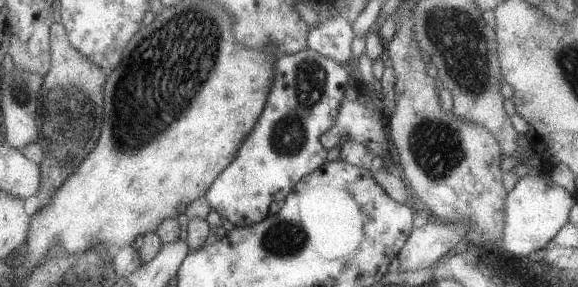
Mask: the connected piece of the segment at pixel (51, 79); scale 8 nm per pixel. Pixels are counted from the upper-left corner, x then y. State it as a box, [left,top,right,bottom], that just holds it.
[35,22,103,207]

